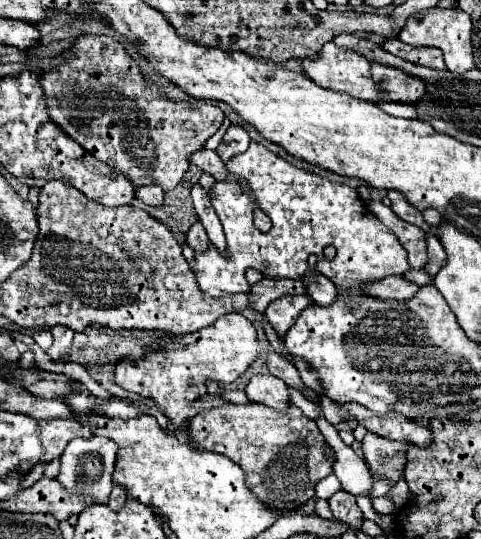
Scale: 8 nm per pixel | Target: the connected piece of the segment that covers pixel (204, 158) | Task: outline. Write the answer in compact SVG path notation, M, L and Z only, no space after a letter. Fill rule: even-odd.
M198 150L190 156L190 162L200 166L206 174L210 174L214 180L224 180L226 178L226 166L220 160L220 156L214 150Z

